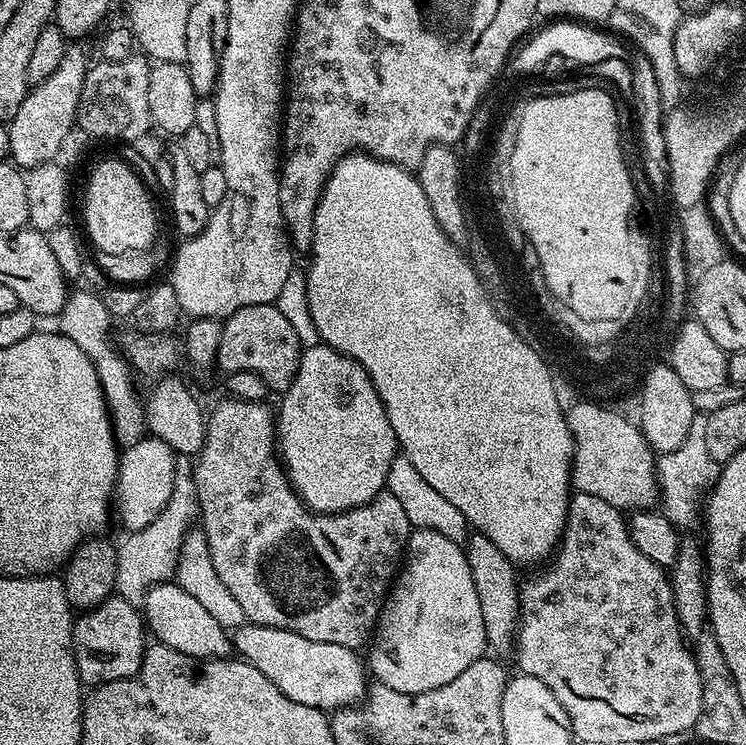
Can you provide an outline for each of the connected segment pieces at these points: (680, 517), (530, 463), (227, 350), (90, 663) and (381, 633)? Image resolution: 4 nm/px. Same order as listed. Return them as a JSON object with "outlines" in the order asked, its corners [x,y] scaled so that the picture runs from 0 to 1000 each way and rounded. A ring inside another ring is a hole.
{"outlines":[[[[933,557],[925,572],[925,583],[909,604],[912,609],[891,607],[879,617],[879,647],[882,651],[882,677],[890,693],[908,711],[917,709],[937,710],[941,703],[941,678],[965,639],[966,619],[952,615],[952,604],[946,604],[945,560]]],[[[492,207],[457,212],[440,232],[434,258],[421,282],[417,344],[418,350],[413,354],[413,362],[410,361],[409,381],[421,438],[425,439],[433,460],[461,478],[475,481],[488,493],[491,502],[496,502],[501,523],[507,523],[507,534],[512,534],[517,561],[523,561],[523,572],[528,572],[531,593],[539,611],[550,615],[555,631],[560,631],[560,636],[566,636],[566,642],[571,642],[571,647],[576,647],[576,652],[582,652],[582,658],[587,658],[587,663],[592,663],[598,674],[609,674],[609,679],[619,685],[629,705],[639,715],[657,722],[689,758],[728,758],[744,742],[761,699],[768,609],[761,560],[757,549],[751,549],[751,537],[745,533],[748,522],[739,507],[733,486],[728,483],[725,474],[713,468],[692,447],[685,435],[680,435],[666,421],[623,334],[613,323],[605,322],[592,309],[592,303],[587,303],[587,293],[582,293],[576,271],[571,271],[571,260],[562,240],[546,226],[505,215]]],[[[347,408],[346,411],[324,411],[311,424],[299,431],[298,459],[292,459],[290,487],[296,501],[330,497],[346,502],[351,513],[357,513],[361,523],[379,529],[394,513],[394,502],[399,497],[399,486],[405,471],[399,448],[389,438],[382,423],[369,408]]],[[[154,797],[130,816],[103,826],[97,840],[97,871],[109,919],[133,921],[180,906],[190,894],[196,868],[193,854],[196,859],[196,839],[189,817]]],[[[556,710],[547,722],[544,750],[504,831],[493,881],[491,875],[497,906],[523,926],[566,932],[609,915],[625,894],[635,894],[650,879],[654,868],[645,809],[623,737],[598,717]]]]}

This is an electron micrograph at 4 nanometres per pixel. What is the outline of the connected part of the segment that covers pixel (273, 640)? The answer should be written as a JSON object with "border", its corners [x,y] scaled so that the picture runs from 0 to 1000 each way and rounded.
{"border":[[[336,835],[315,844],[310,855],[320,885],[351,899],[383,937],[405,942],[405,948],[421,948],[436,958],[452,950],[469,950],[488,938],[488,930],[496,922],[489,887],[476,870],[448,867],[442,862],[416,862],[416,856],[405,856],[405,851]]]}

